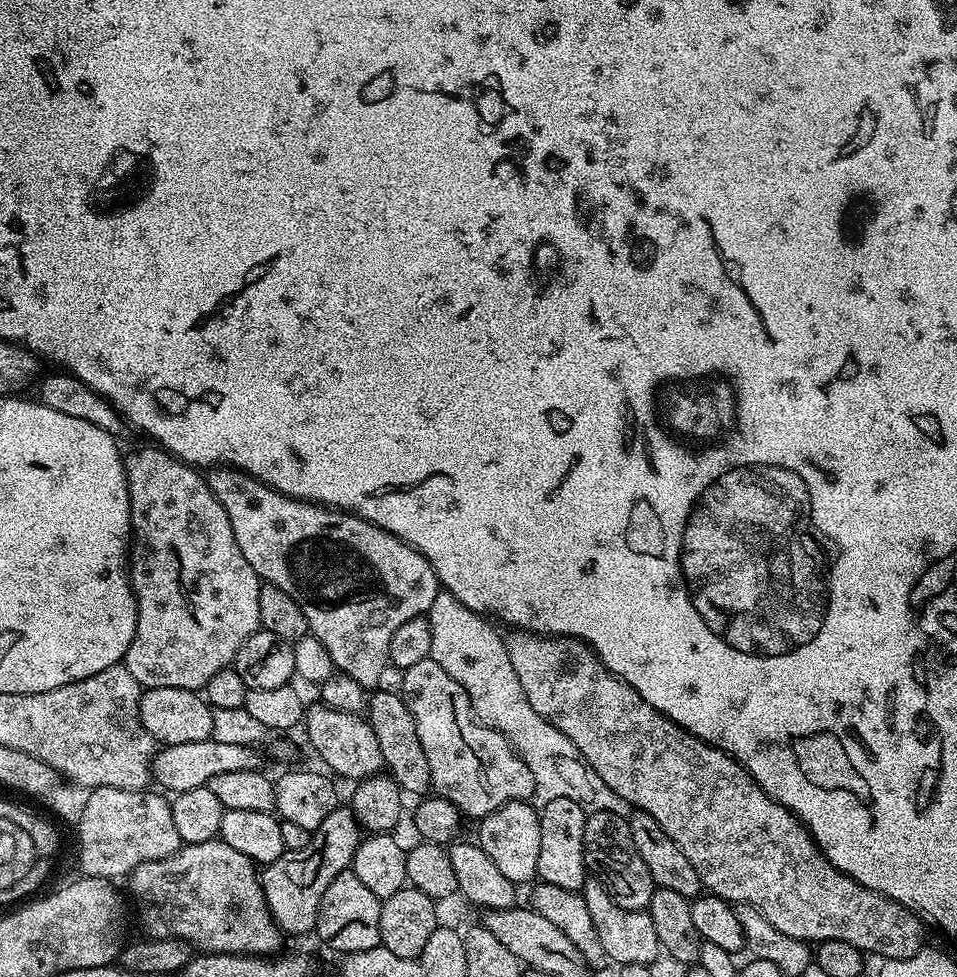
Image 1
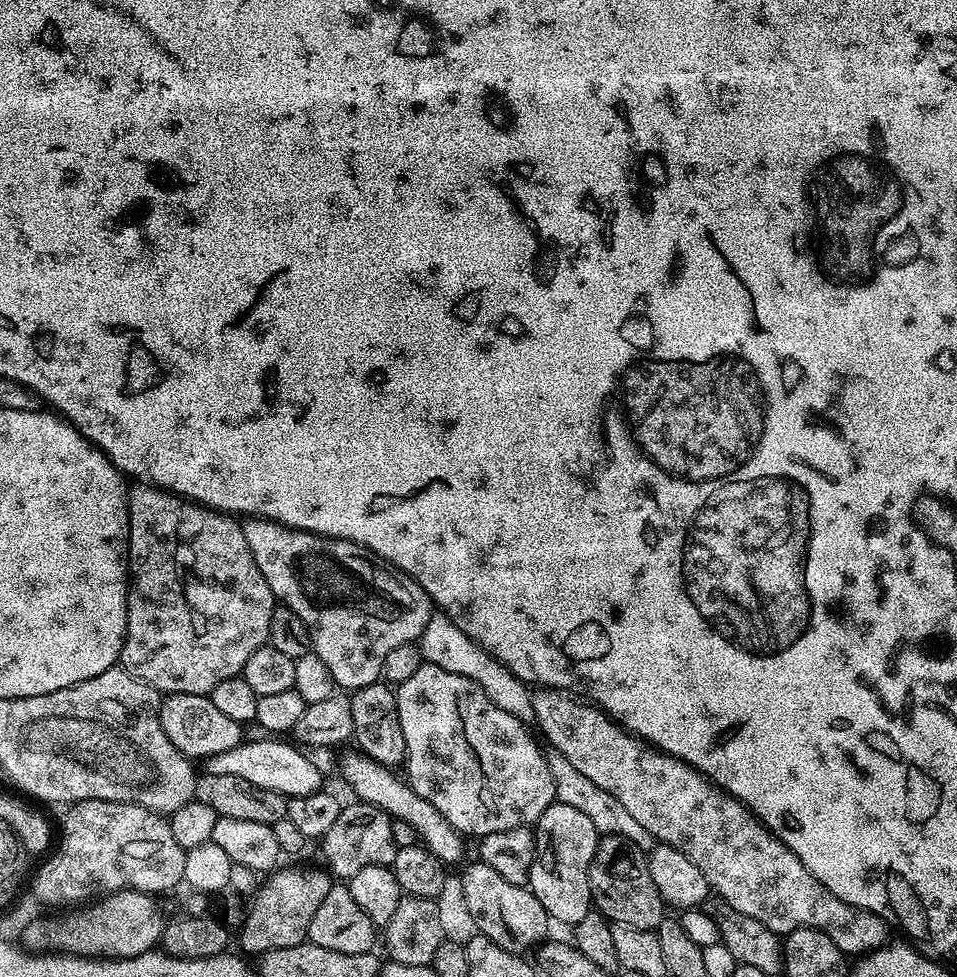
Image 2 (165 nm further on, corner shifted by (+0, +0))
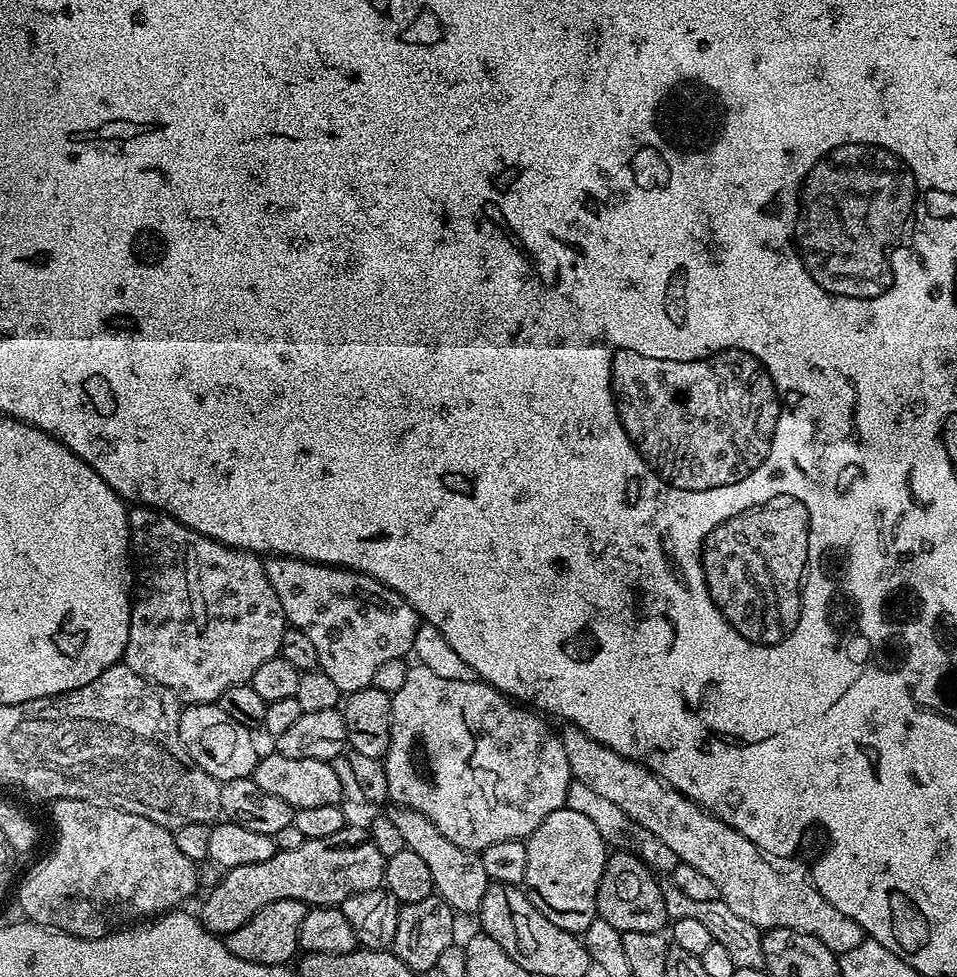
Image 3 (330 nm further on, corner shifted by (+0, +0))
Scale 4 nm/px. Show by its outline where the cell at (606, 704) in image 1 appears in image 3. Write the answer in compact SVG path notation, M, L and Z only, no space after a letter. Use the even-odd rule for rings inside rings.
M568 726L565 729L565 732L559 733L559 738L566 750L566 758L570 762L573 777L590 786L590 790L614 802L614 806L622 809L635 827L637 824L637 829L662 838L662 842L666 842L666 846L674 850L679 863L694 866L694 870L702 870L702 874L706 874L706 878L710 878L710 882L718 886L720 899L726 906L730 906L730 910L734 910L734 914L738 914L738 918L746 918L746 922L761 930L793 928L805 932L818 938L818 942L822 942L831 952L837 954L854 950L854 946L862 946L866 938L864 933L854 930L854 925L846 918L846 914L834 910L834 906L830 906L830 902L822 898L822 894L814 889L813 884L808 884L801 869L782 866L782 862L775 860L767 852L761 852L758 846L754 846L754 842L750 842L750 838L717 820L708 809L694 803L689 796L684 796L677 788L672 788L665 780L654 775L645 764L618 754L602 742L590 738L581 728Z

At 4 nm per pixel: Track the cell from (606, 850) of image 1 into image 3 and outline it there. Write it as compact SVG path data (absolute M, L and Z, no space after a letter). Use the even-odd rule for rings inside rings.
M613 851L598 882L597 917L610 922L610 926L622 933L661 931L669 923L670 917L664 901L664 888L655 879L659 880L635 851Z

